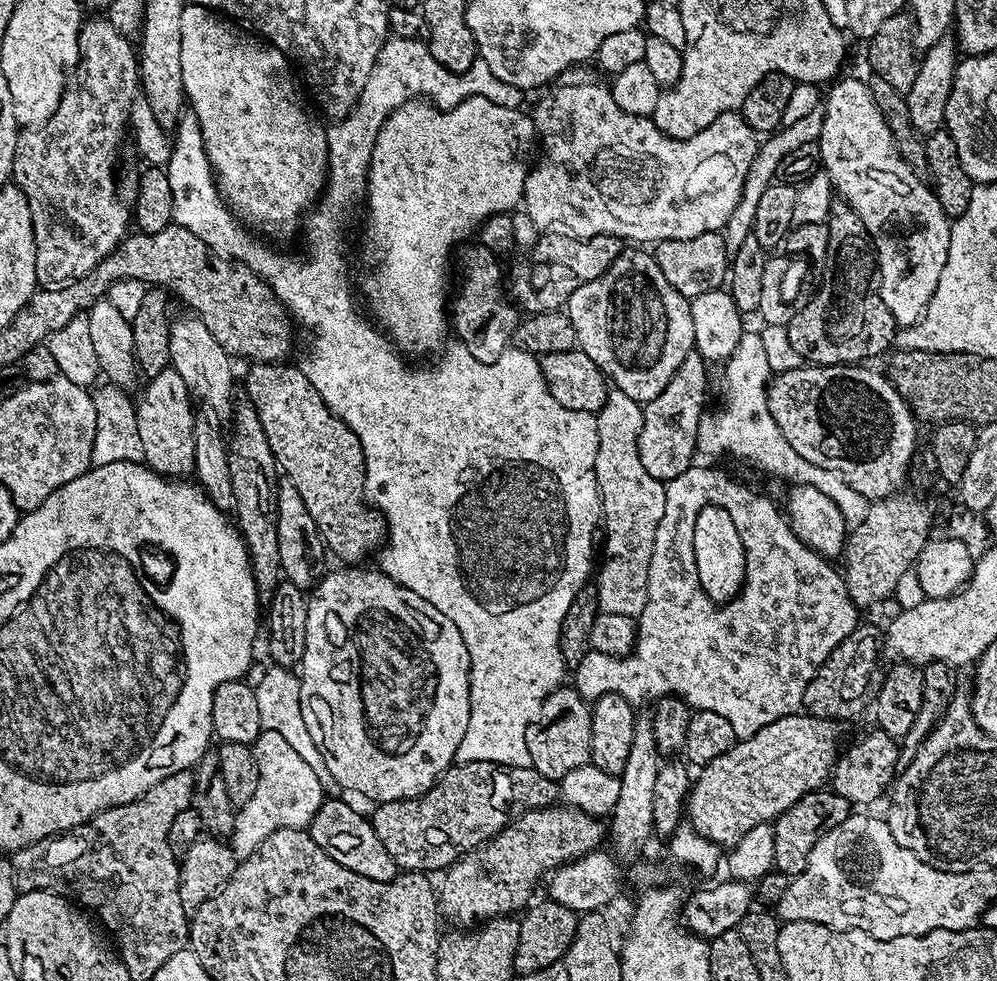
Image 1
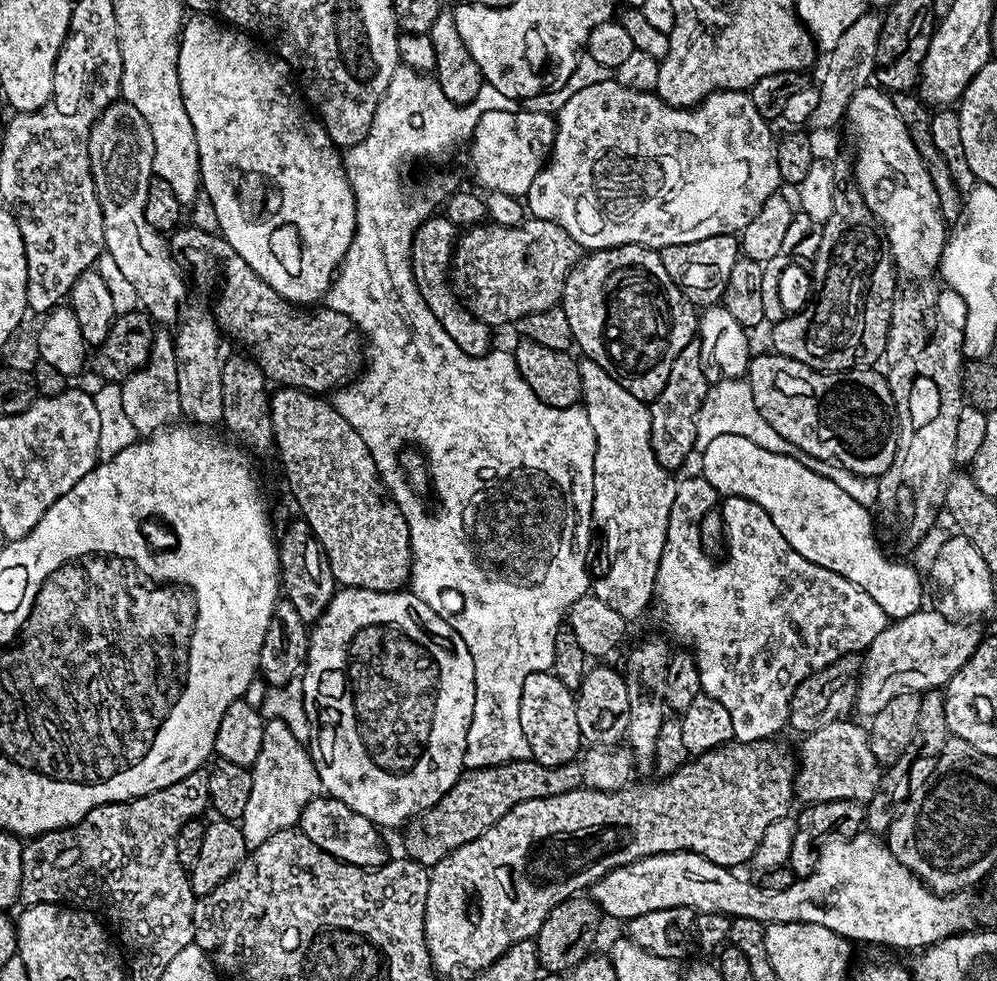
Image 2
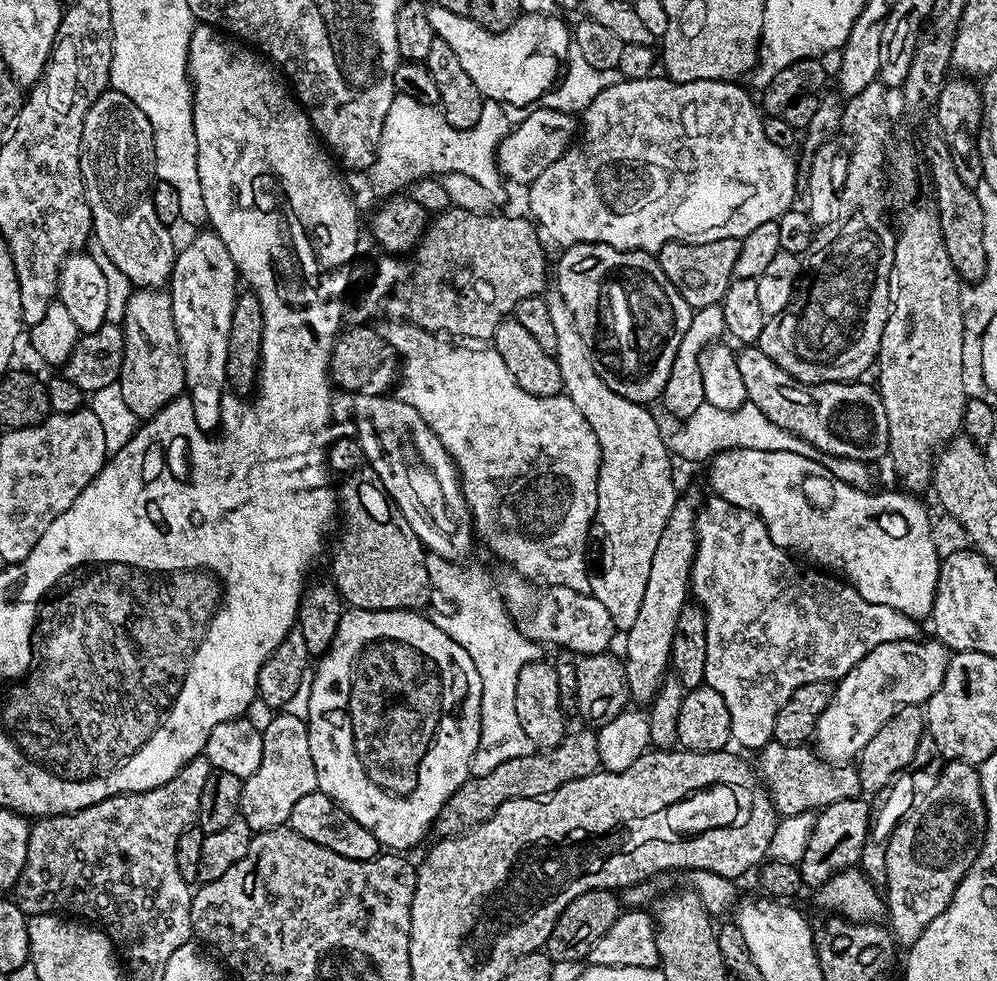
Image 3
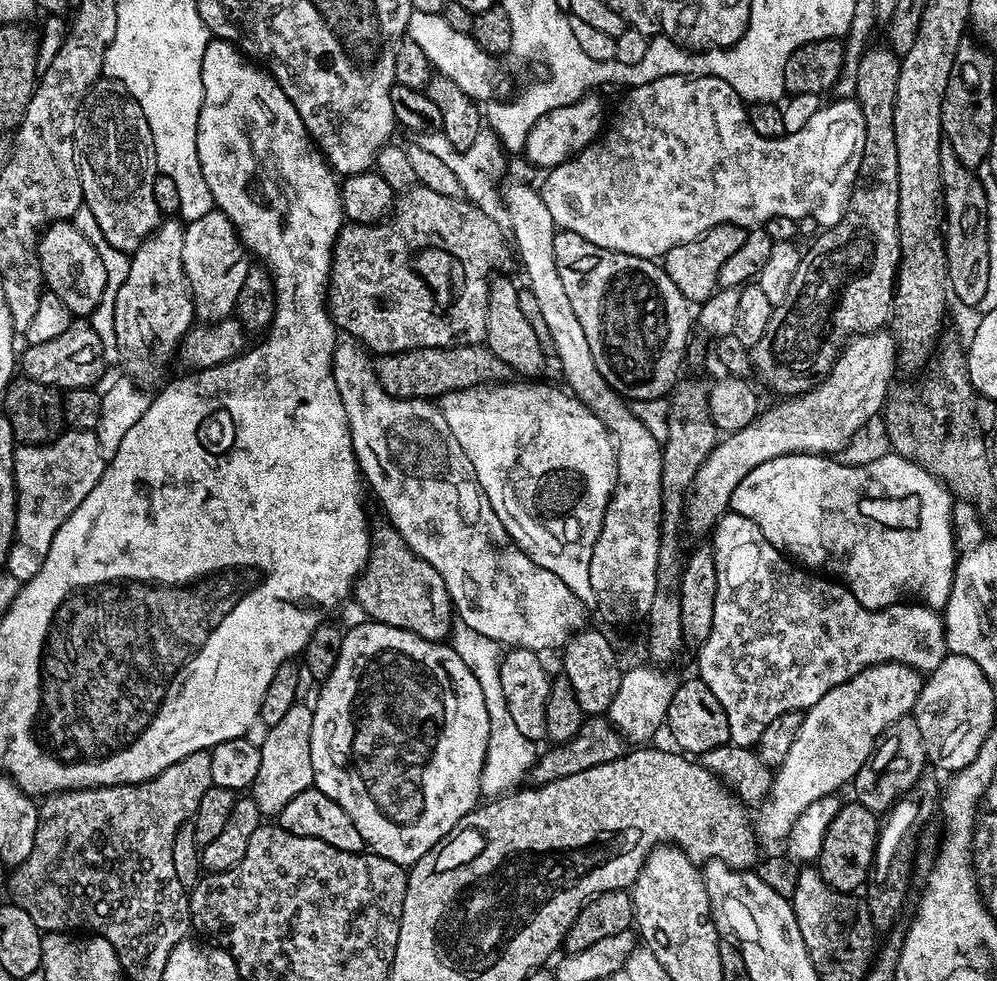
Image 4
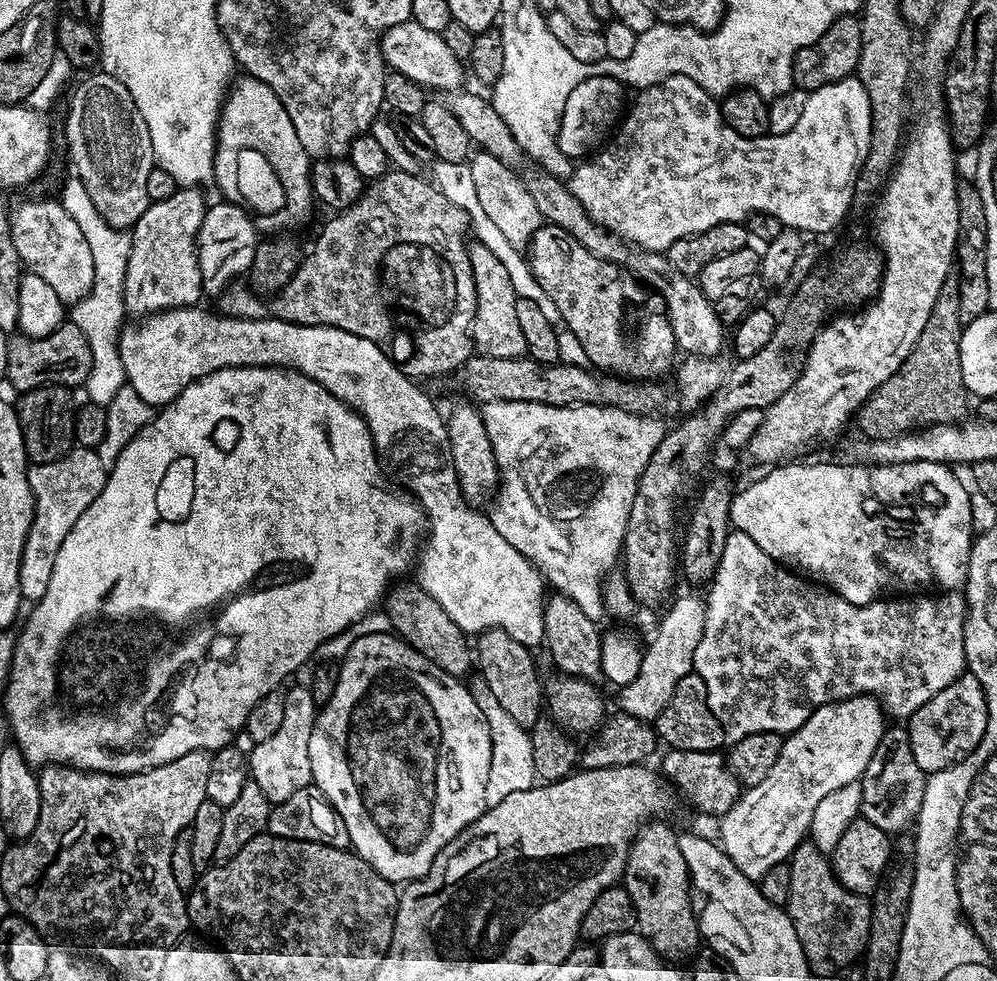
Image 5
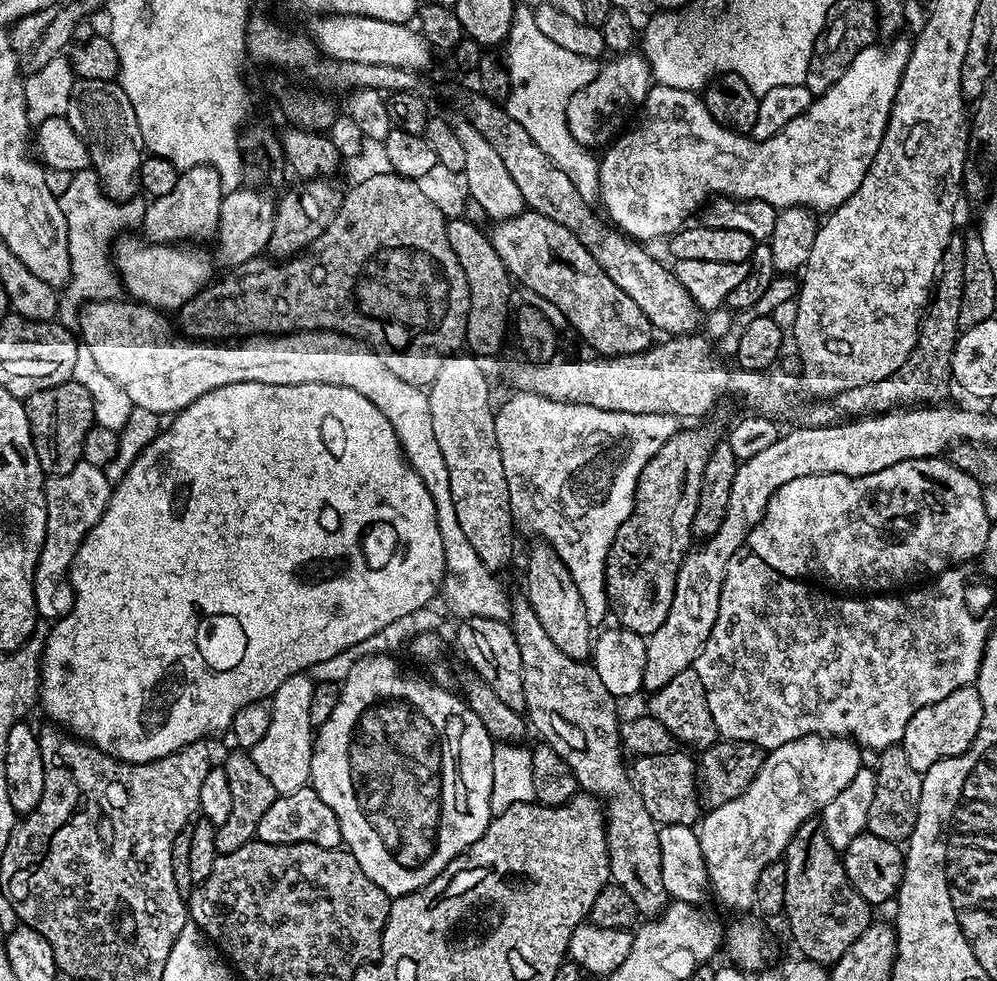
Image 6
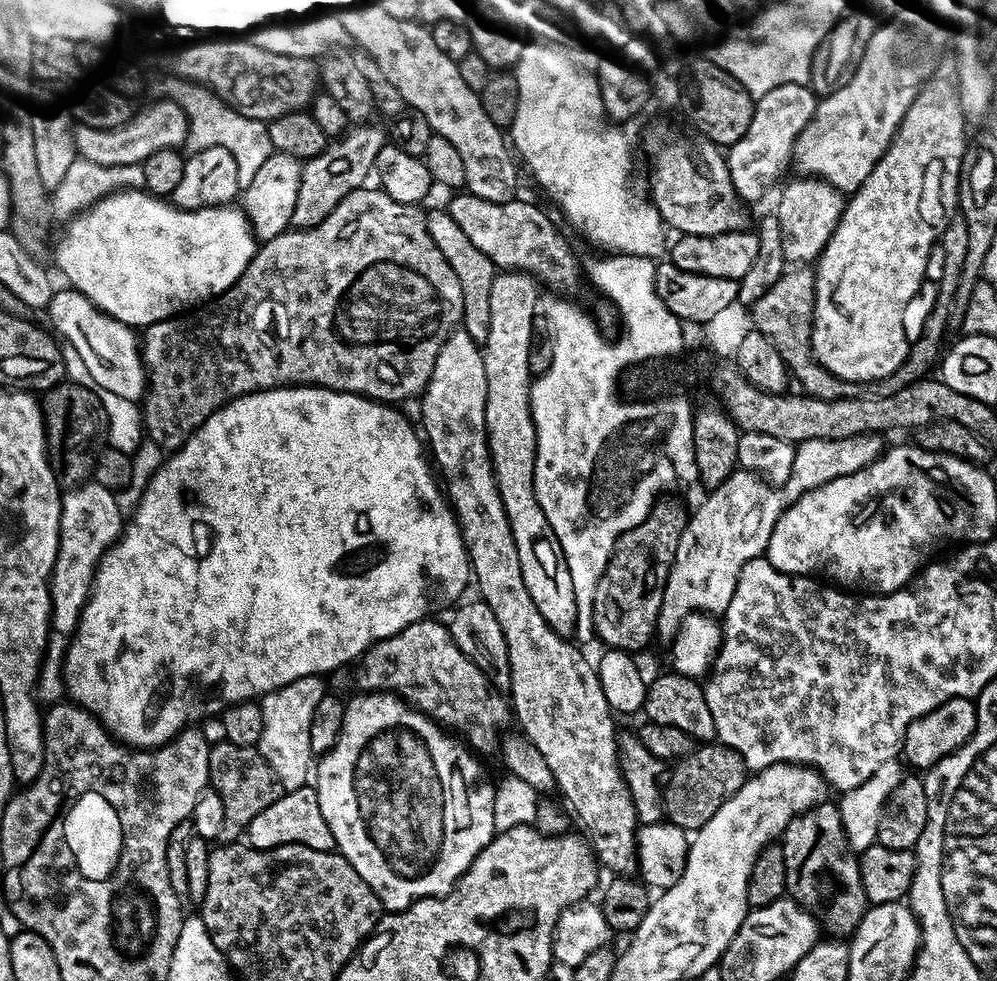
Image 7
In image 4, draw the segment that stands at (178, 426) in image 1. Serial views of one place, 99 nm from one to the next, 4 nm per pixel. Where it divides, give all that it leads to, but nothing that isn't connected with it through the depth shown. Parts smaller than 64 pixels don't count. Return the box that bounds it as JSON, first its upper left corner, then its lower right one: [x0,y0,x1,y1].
[114,218,196,385]

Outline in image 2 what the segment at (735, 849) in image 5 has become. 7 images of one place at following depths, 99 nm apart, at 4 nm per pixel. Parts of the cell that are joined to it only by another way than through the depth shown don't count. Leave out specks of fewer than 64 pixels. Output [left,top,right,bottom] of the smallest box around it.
[855,610,981,718]

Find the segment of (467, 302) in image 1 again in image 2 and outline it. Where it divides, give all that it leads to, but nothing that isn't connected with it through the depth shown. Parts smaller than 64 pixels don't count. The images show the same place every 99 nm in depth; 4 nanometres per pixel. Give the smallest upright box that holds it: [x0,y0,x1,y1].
[412,214,493,357]

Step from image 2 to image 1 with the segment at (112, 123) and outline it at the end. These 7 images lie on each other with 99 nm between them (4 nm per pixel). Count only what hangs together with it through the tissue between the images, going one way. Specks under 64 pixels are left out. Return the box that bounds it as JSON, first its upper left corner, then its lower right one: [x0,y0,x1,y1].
[170,314,234,418]

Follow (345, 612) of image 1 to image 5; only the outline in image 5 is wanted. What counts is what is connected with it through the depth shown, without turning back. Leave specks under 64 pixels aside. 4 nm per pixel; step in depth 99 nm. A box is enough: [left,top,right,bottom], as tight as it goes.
[310,631,492,886]

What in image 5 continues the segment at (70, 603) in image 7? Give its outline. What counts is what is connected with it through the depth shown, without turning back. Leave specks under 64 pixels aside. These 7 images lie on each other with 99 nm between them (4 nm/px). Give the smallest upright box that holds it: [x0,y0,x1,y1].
[20,447,108,601]

